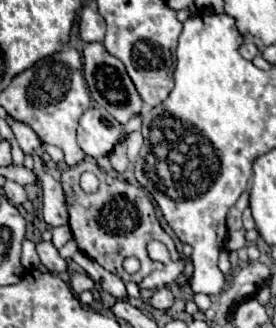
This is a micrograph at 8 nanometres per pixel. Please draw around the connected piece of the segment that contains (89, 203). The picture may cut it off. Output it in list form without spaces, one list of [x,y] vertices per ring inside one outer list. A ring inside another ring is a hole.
[[[80,162],[68,170],[62,172],[62,180],[60,180],[62,188],[64,188],[64,196],[66,196],[66,208],[70,214],[70,228],[74,234],[74,240],[78,244],[78,248],[90,256],[92,260],[96,260],[102,268],[106,268],[108,272],[120,276],[124,282],[140,282],[144,276],[148,276],[154,270],[162,270],[164,264],[156,262],[148,256],[146,244],[150,240],[160,240],[166,244],[166,248],[170,250],[172,260],[178,260],[178,252],[176,252],[176,244],[174,240],[164,232],[164,228],[158,222],[158,216],[154,212],[154,206],[148,198],[148,194],[134,184],[128,184],[120,178],[114,178],[106,172],[102,172],[98,168],[98,164],[94,162]],[[82,172],[94,172],[100,178],[100,190],[96,194],[86,194],[82,192],[78,180]],[[126,256],[136,256],[142,264],[142,268],[136,274],[128,274],[122,268],[122,260]]]

